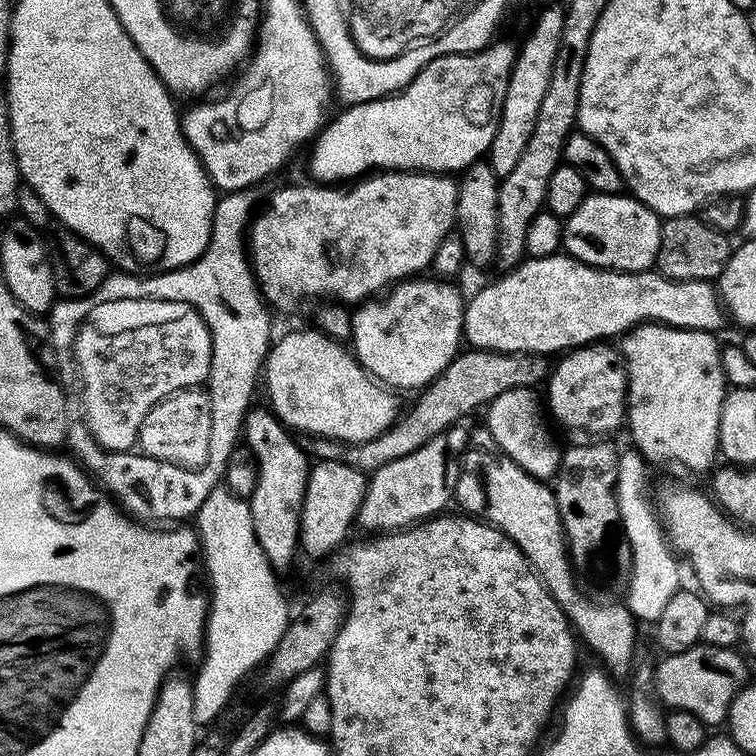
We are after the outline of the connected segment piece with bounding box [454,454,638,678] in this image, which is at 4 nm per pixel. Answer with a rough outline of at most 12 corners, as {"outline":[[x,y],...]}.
{"outline":[[507,456],[455,503],[502,530],[613,677],[637,659],[627,603],[576,585],[556,496]]}

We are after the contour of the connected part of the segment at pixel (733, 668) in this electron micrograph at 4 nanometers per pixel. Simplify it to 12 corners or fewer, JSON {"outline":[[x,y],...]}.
{"outline":[[703,642],[656,669],[665,709],[723,725],[749,683],[736,648]]}

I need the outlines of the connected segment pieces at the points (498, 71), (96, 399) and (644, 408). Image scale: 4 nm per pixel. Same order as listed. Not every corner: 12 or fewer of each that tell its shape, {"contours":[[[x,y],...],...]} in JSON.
{"contours":[[[518,51],[434,58],[311,145],[324,186],[460,174],[494,142]],[[150,300],[92,304],[74,360],[90,424],[131,443],[158,394],[205,382]],[[710,332],[624,333],[626,432],[649,465],[717,463],[726,381]]]}

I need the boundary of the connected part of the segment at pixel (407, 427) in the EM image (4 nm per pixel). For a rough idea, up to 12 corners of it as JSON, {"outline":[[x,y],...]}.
{"outline":[[469,347],[382,435],[308,434],[316,460],[365,474],[414,454],[498,394],[535,389],[547,355]]}

